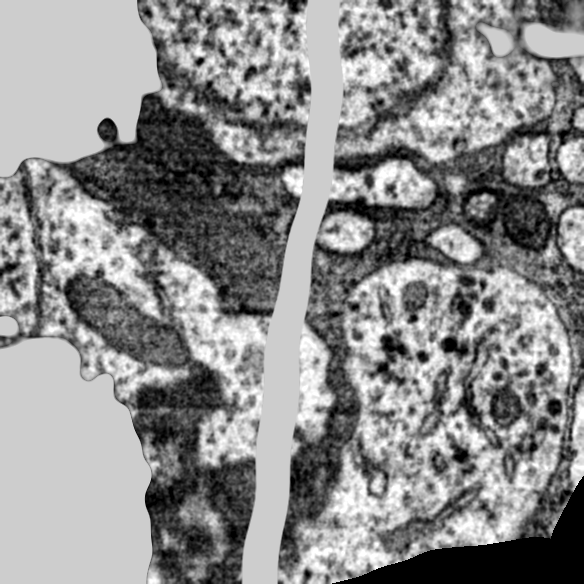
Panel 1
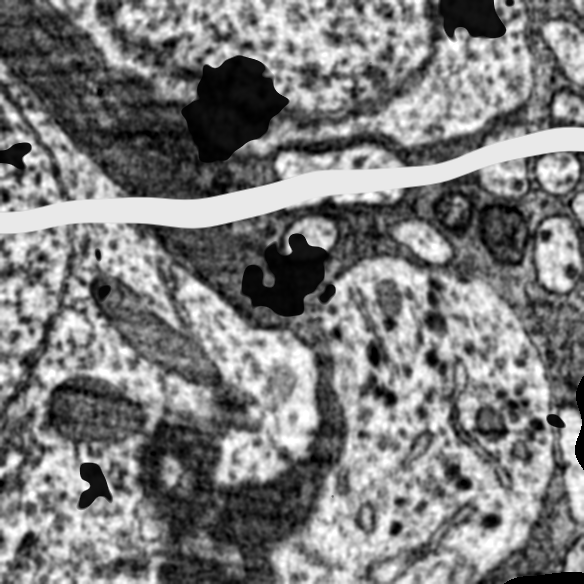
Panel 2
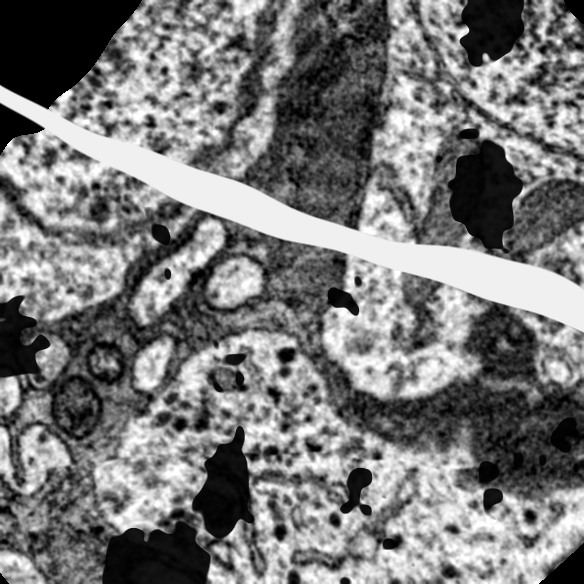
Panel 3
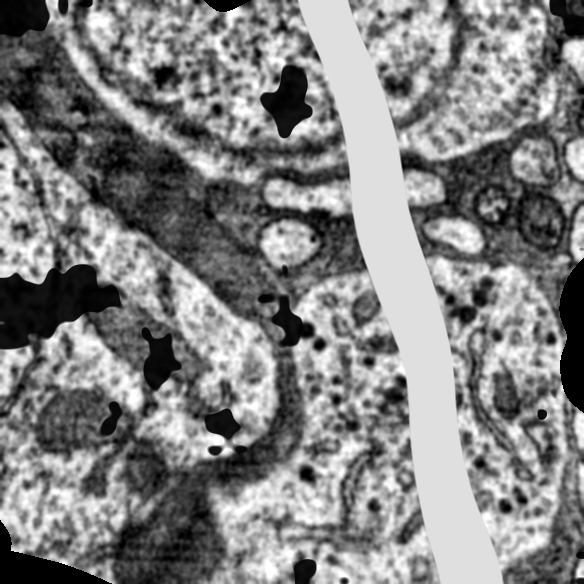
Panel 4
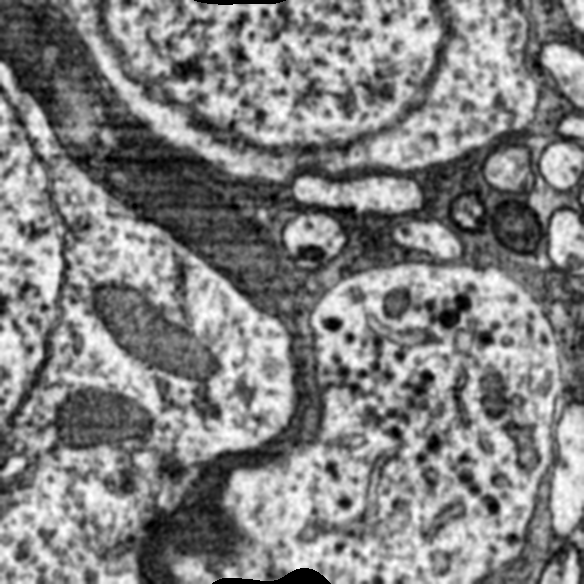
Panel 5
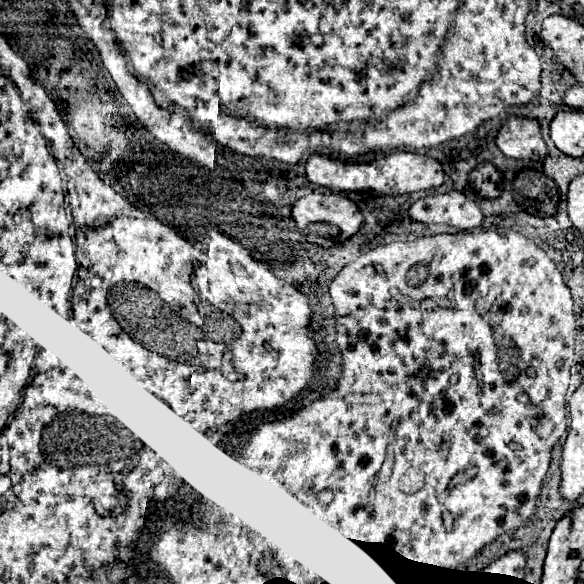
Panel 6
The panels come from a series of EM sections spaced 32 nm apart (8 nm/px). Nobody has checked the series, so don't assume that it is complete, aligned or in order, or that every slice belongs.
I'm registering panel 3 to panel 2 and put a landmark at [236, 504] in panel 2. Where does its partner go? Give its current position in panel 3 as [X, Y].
[468, 401]

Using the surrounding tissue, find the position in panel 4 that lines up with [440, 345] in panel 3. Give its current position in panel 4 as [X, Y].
[199, 426]

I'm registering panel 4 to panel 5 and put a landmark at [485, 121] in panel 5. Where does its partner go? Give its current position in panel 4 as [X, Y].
[507, 116]

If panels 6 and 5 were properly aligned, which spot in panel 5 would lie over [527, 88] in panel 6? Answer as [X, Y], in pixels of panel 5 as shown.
[523, 117]

